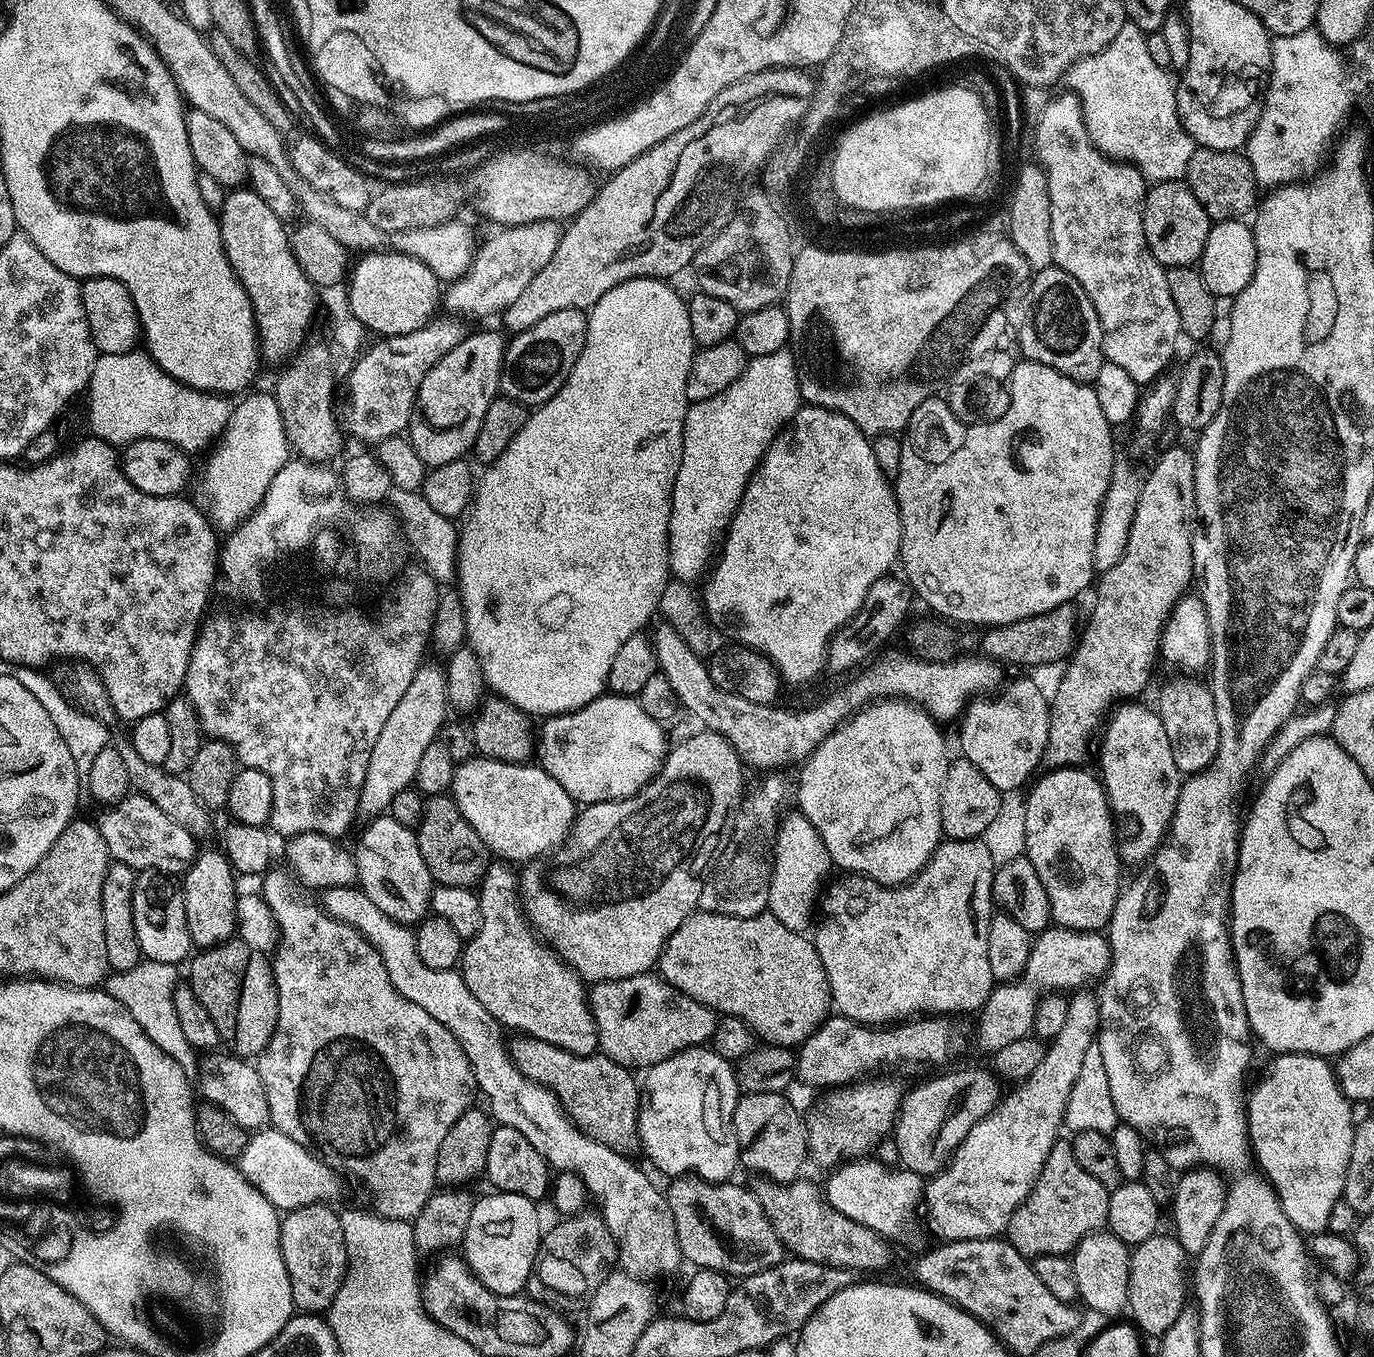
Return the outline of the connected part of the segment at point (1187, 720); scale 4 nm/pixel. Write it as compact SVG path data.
M1172 680L1160 692L1158 711L1162 726L1166 726L1166 738L1170 738L1170 750L1174 750L1174 762L1178 762L1181 773L1202 771L1214 754L1218 754L1220 737L1211 687L1200 680Z

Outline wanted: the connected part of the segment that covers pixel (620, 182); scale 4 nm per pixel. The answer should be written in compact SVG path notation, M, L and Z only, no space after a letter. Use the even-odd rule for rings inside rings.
M759 72L730 85L708 104L707 110L686 130L670 134L658 142L648 152L631 160L624 167L611 173L612 178L595 191L595 196L584 209L571 218L566 231L561 235L554 250L554 258L530 278L530 286L510 302L502 313L504 324L509 333L525 332L534 322L542 322L546 314L558 310L578 308L590 310L614 286L627 280L645 278L672 278L685 267L720 233L726 226L734 210L732 183L740 172L748 171L753 164L763 160L764 153L772 147L772 142L779 136L781 128L800 113L806 100L798 100L791 91L772 92L774 80L767 72Z

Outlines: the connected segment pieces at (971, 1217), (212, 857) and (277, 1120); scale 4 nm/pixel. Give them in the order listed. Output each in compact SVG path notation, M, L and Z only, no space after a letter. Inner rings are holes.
M1076 990L1068 996L1066 1022L1058 1034L1051 1037L1045 1047L1042 1062L1034 1074L1019 1081L1014 1092L995 1108L983 1120L975 1124L966 1134L966 1138L956 1149L950 1163L943 1172L936 1173L926 1184L926 1208L932 1215L932 1224L941 1232L945 1241L949 1240L986 1240L996 1238L1007 1229L1014 1210L1028 1196L1030 1190L1050 1150L1056 1145L1065 1123L1065 1112L1071 1088L1077 1081L1084 1061L1086 1050L1097 1043L1100 1031L1100 998L1095 991Z
M201 851L183 873L182 891L186 906L186 926L197 949L212 948L233 939L236 930L236 889L237 873L225 858L223 851Z
M268 874L263 877L264 901L270 906L278 925L278 943L272 960L272 973L276 979L276 993L278 994L278 1022L274 1034L264 1051L258 1057L258 1067L262 1086L266 1090L268 1099L268 1114L271 1127L282 1134L294 1138L299 1144L315 1145L319 1155L329 1164L339 1165L350 1172L354 1172L360 1179L369 1180L377 1188L375 1207L383 1215L393 1216L396 1220L411 1221L426 1206L431 1198L436 1183L436 1155L438 1146L442 1146L442 1138L446 1138L446 1130L462 1118L462 1114L473 1107L475 1096L478 1096L474 1070L470 1066L468 1056L462 1050L458 1038L438 1022L438 1018L430 1018L422 1006L414 1006L410 998L402 998L398 990L394 990L394 982L390 982L390 974L386 974L386 966L370 946L370 942L358 930L350 925L338 922L329 916L317 903L299 904L294 897L288 896L288 884L280 876ZM320 1108L324 1108L325 1116L320 1116Z

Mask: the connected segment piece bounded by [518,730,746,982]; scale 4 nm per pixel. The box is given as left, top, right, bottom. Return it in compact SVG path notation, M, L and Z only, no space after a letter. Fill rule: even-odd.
M696 730L693 736L688 736L680 745L673 747L664 757L664 764L655 778L635 796L625 800L607 800L601 804L590 804L579 809L578 815L572 822L563 843L547 854L527 861L524 869L518 872L518 903L523 911L525 920L534 929L537 937L547 944L569 968L572 968L581 981L599 982L601 980L621 980L631 976L643 976L651 973L657 967L660 956L664 953L666 942L686 922L686 918L697 911L700 895L704 889L705 877L700 877L704 871L709 871L708 863L716 856L716 851L722 848L726 837L731 833L732 825L738 816L738 809L745 799L744 771L739 754L717 732Z

